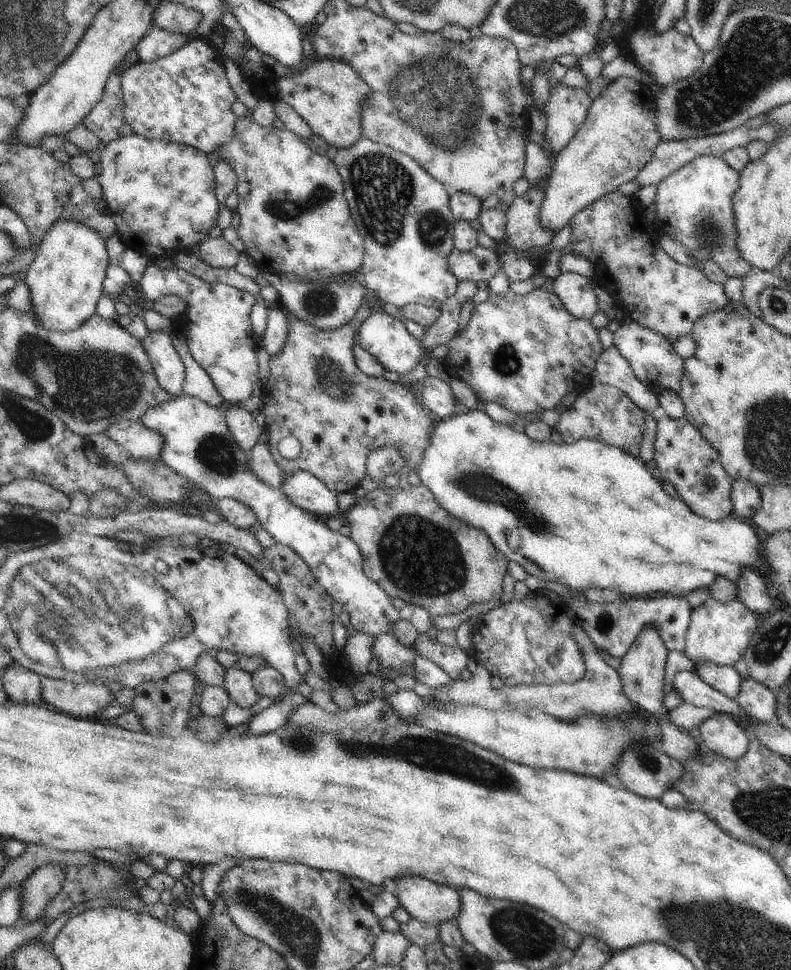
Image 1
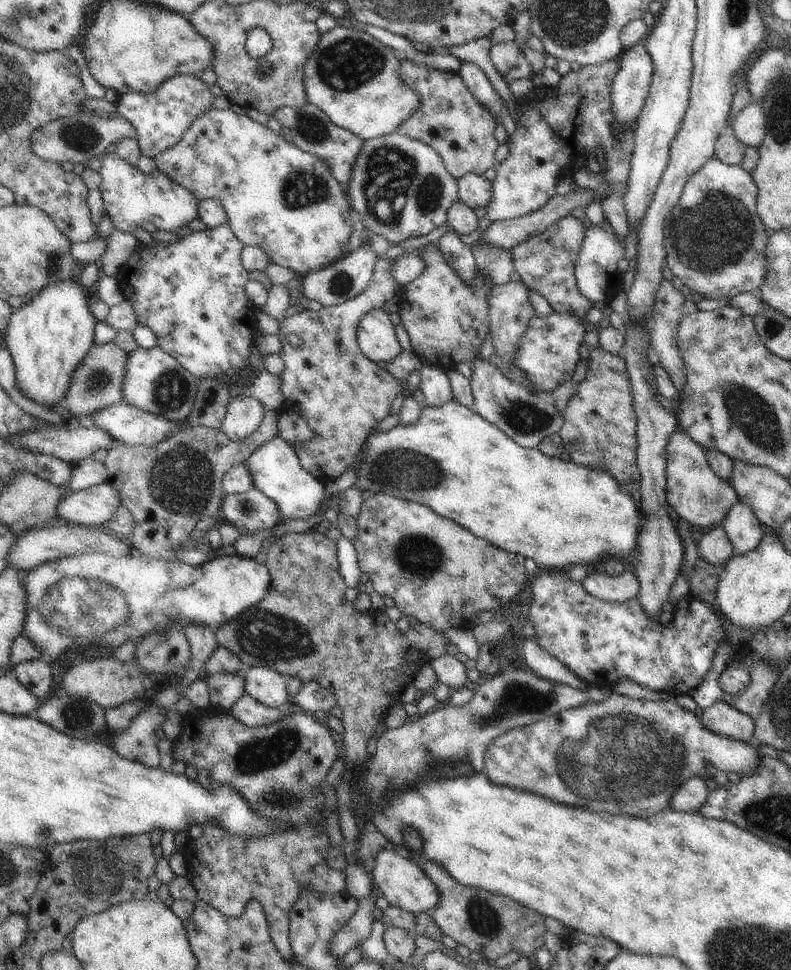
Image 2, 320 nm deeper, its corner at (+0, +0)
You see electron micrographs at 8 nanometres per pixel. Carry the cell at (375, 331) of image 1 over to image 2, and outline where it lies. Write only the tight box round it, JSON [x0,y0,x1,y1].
[357,309,403,363]

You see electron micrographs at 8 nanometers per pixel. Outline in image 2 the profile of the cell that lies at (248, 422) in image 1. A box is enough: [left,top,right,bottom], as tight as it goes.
[219,395,265,441]

